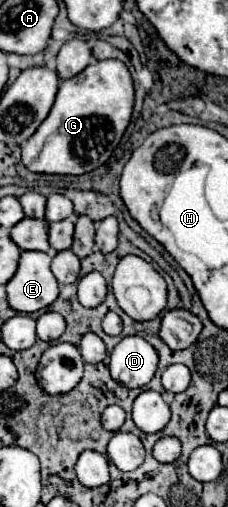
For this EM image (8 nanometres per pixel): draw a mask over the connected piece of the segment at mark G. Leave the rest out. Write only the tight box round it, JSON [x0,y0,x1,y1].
[21,60,133,176]

